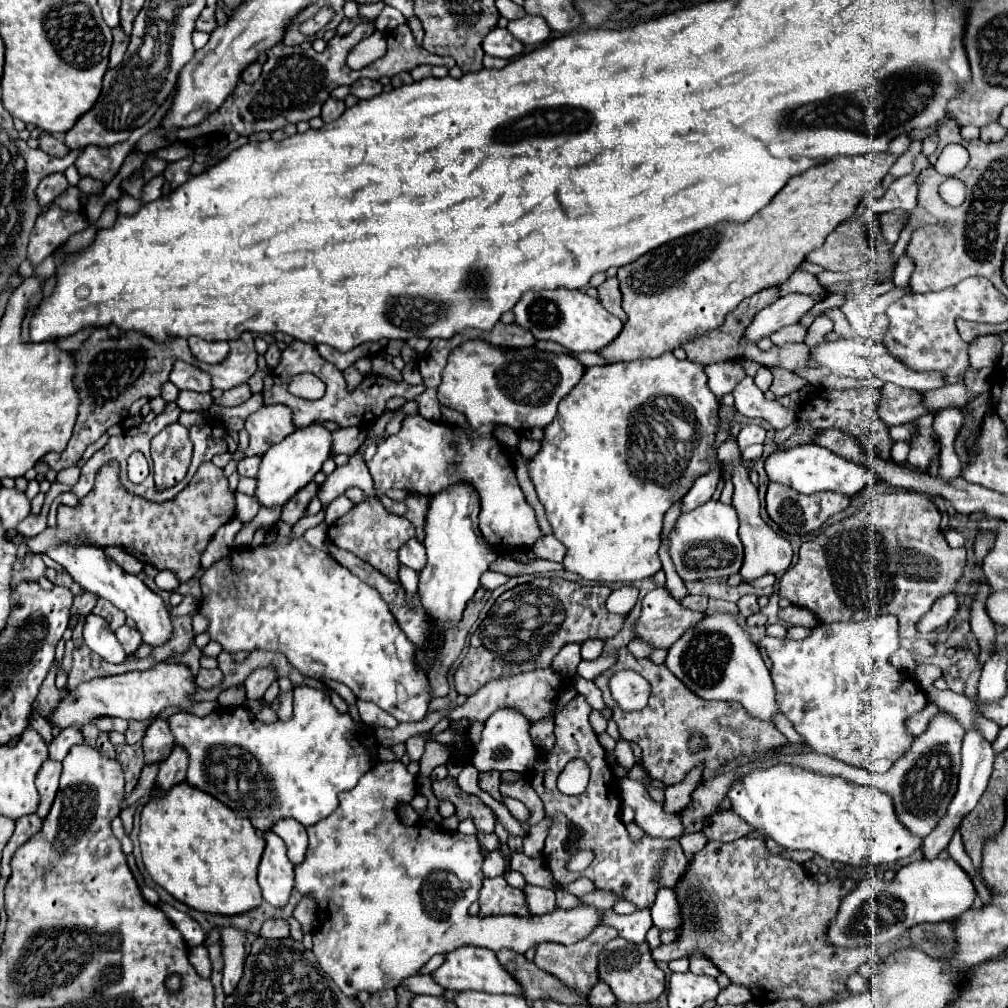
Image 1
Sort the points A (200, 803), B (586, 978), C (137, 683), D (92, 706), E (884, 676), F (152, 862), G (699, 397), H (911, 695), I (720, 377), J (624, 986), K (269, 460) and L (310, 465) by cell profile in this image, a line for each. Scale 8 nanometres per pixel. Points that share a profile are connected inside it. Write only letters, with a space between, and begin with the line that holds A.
A F
B
C D
E H
G
I
J
K L

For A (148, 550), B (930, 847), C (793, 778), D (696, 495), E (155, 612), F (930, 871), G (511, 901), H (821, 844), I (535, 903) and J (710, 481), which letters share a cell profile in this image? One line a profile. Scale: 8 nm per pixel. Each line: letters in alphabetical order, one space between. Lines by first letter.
A
B
C H
D J
E
F
G
I

